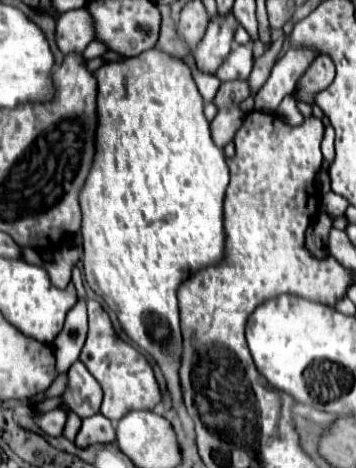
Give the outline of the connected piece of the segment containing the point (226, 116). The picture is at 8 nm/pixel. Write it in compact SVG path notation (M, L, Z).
M229 81L221 83L213 103L217 107L217 117L210 123L211 137L215 139L215 145L221 149L234 139L237 130L243 124L241 115L243 111L239 109L239 103L249 97L249 85L247 81Z

